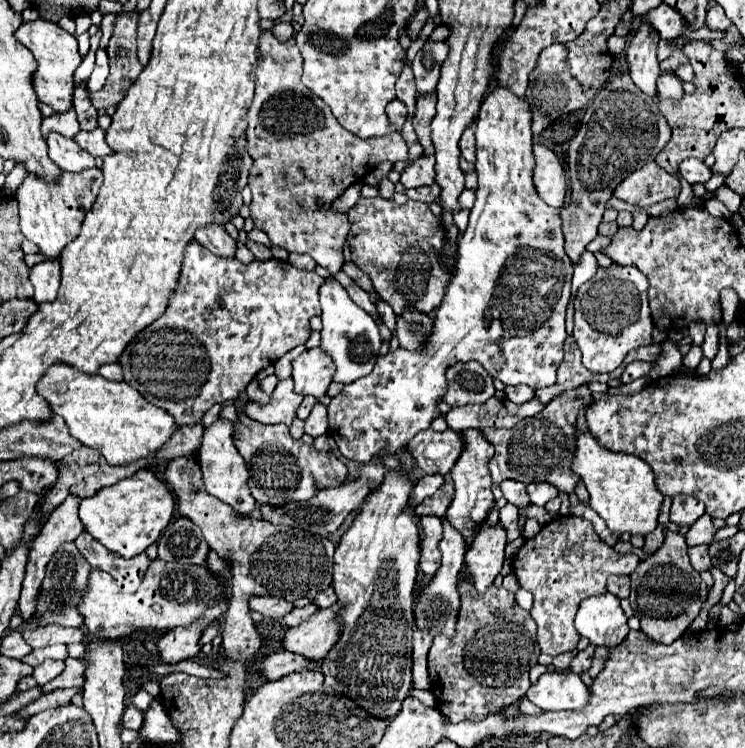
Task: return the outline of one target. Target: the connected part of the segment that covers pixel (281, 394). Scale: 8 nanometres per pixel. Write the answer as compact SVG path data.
M284 378L278 382L276 390L272 392L272 400L268 404L249 402L246 415L262 424L286 424L290 426L296 418L296 410L302 404L304 396L294 392L294 380Z

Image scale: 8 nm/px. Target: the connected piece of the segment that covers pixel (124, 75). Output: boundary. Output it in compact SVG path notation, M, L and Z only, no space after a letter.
M132 10L132 12L124 12L124 14L118 14L116 16L116 22L114 22L114 32L112 32L112 38L108 42L108 58L110 58L110 74L108 74L108 80L104 84L104 88L100 92L90 92L90 100L94 104L96 110L100 108L108 108L108 106L118 106L122 102L122 98L126 96L128 88L136 82L136 78L140 76L142 72L142 64L138 62L138 56L136 56L136 28L138 28L138 16L140 12L138 10Z

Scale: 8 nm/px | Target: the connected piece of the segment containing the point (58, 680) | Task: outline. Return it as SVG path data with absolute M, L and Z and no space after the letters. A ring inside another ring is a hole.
M66 658L66 668L60 676L56 676L52 682L42 686L46 692L52 692L56 688L80 688L84 686L84 672L86 662L80 658Z

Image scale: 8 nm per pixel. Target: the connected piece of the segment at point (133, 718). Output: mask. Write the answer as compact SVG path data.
M128 706L126 708L126 712L124 712L124 716L122 716L122 724L124 724L124 728L130 728L130 730L140 730L142 728L142 714L138 712L138 708L136 706Z

